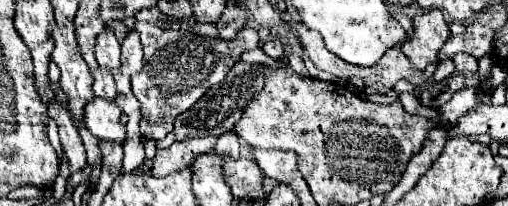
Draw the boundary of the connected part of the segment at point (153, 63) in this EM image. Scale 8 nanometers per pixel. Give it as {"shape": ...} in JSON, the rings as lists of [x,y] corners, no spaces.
{"shape":[[[135,22],[135,30],[141,34],[145,58],[143,70],[131,78],[131,86],[141,102],[141,134],[151,140],[163,140],[173,130],[175,118],[189,110],[211,86],[219,84],[245,50],[253,50],[259,44],[253,28],[243,28],[231,42],[197,36],[189,30],[161,30],[149,22]]]}

